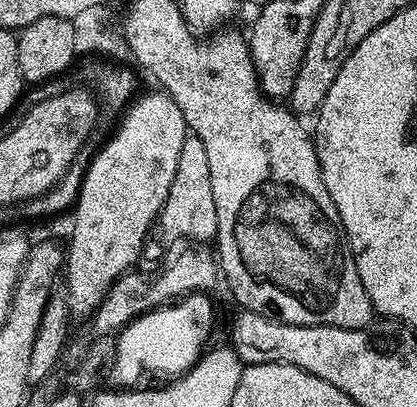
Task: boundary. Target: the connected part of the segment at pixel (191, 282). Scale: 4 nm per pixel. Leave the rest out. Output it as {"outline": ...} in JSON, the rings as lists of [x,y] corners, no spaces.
{"outline":[[[187,248],[184,254],[179,254],[160,274],[152,278],[146,278],[143,274],[128,272],[122,274],[117,281],[111,285],[109,292],[101,300],[101,304],[95,310],[93,323],[95,322],[94,333],[115,334],[124,326],[130,324],[135,318],[156,307],[186,297],[195,291],[210,291],[210,286],[215,281],[220,281],[221,271],[214,253],[211,254],[207,248]]]}

